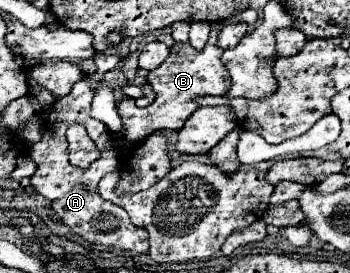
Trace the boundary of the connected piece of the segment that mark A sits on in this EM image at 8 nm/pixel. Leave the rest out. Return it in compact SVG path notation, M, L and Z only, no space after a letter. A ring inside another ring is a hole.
M94 53L94 61L96 61L96 71L92 74L92 77L88 81L80 81L72 87L72 91L62 97L60 101L56 101L54 105L54 111L50 115L50 121L44 129L44 135L38 143L34 143L30 147L30 157L36 161L38 165L38 171L36 175L32 177L32 187L36 193L40 193L42 197L46 197L50 203L52 203L52 209L54 213L58 215L58 219L70 227L76 235L80 235L84 241L88 243L100 243L100 245L112 245L112 247L118 247L118 249L126 249L126 251L132 251L132 253L146 253L148 251L148 233L140 227L136 227L130 219L128 219L128 213L110 203L110 201L104 201L100 197L100 193L96 193L96 185L98 181L106 175L106 173L112 173L112 171L118 171L118 157L116 157L116 151L110 147L112 143L112 135L110 131L104 127L104 123L96 121L90 117L90 103L94 97L94 83L100 78L104 77L104 74L111 71L116 67L118 63L118 57L114 53ZM72 123L80 123L88 129L88 135L90 139L98 145L100 149L100 159L96 159L90 167L86 169L80 169L80 167L70 167L70 161L68 161L68 143L66 143L66 127L72 125Z

